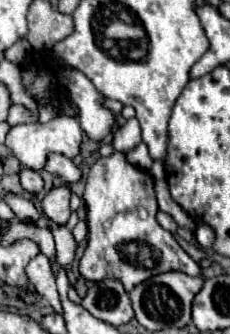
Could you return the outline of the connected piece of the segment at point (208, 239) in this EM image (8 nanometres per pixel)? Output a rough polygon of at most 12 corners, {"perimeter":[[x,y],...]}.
{"perimeter":[[198,225],[196,239],[208,249],[214,243],[214,231],[208,225]]}

